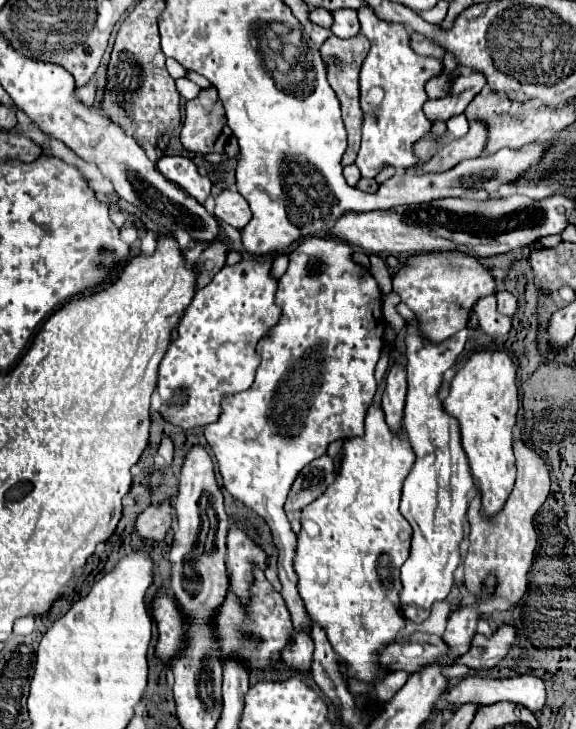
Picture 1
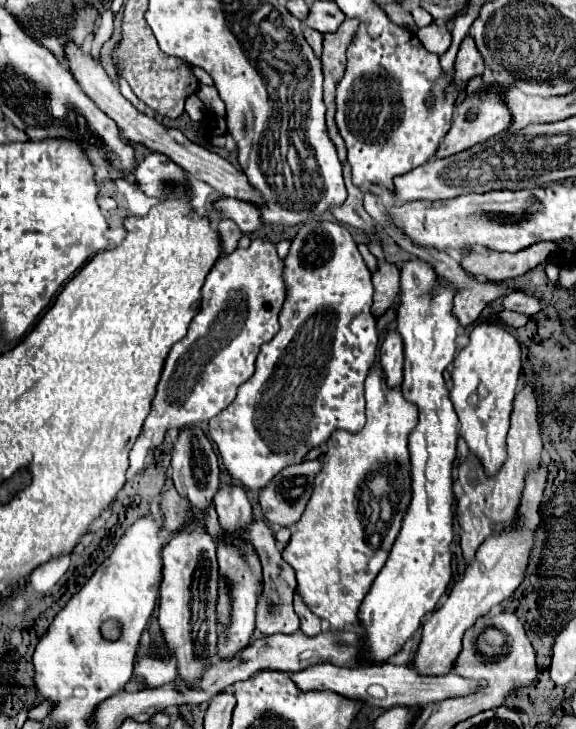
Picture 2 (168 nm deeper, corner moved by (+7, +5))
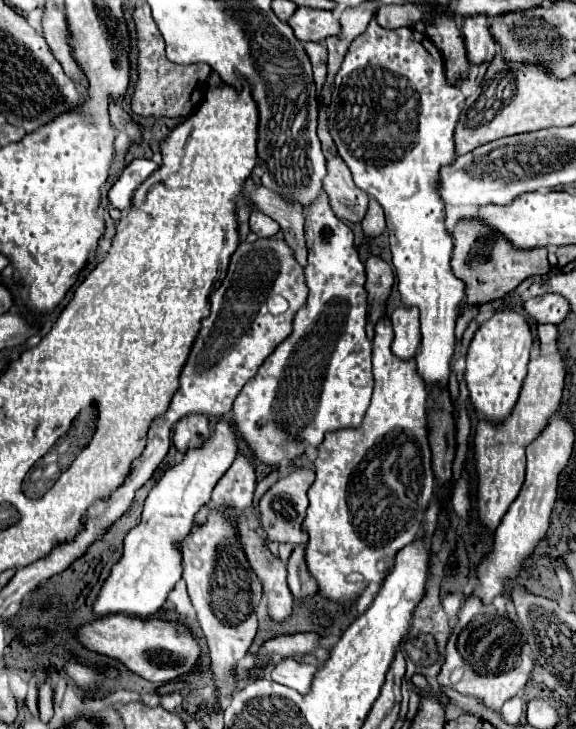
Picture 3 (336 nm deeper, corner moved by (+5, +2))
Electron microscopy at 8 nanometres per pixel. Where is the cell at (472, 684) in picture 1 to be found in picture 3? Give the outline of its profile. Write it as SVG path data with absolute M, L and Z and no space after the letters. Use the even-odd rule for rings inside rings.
M284 659L284 661L278 661L278 663L272 667L272 673L268 671L268 675L270 675L276 683L282 683L282 685L292 687L292 689L296 689L298 693L306 695L306 693L310 693L312 679L314 679L316 671L318 671L316 665L304 665L304 663L298 663L298 661L294 661L294 659Z

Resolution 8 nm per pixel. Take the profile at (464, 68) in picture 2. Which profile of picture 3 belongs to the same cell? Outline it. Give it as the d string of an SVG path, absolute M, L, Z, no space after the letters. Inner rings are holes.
M478 15L478 19L464 19L462 35L470 65L488 63L496 55L494 39L490 39L488 19L484 15Z

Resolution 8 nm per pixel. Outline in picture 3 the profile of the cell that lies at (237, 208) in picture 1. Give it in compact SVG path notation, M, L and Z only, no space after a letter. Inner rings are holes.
M260 211L250 213L250 231L256 233L258 237L274 237L278 229L280 227L272 217L268 217L268 215L260 213Z

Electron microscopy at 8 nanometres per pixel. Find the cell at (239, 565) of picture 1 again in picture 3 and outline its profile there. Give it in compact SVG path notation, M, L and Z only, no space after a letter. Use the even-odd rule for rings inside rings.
M236 457L230 469L216 483L212 491L212 505L244 511L252 505L254 487L256 487L254 461L248 457Z

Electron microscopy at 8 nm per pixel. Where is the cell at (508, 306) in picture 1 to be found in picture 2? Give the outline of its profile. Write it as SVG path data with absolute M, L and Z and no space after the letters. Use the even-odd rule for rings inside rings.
M512 292L504 298L504 308L506 310L516 310L516 312L524 312L528 316L538 314L540 310L544 310L544 304L540 298L524 294L524 292Z

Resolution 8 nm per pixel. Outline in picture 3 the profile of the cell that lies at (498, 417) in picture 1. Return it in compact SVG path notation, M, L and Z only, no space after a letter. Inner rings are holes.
M516 311L494 313L476 333L466 355L464 381L470 391L474 411L488 423L502 423L514 409L522 381L526 377L532 331L528 321Z

